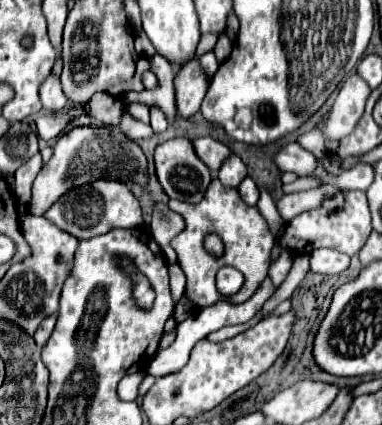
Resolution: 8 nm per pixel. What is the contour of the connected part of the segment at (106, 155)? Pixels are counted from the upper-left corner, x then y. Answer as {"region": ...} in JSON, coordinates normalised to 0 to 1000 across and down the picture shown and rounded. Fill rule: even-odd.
{"region":[[[196,294],[149,327],[134,379],[113,388],[107,412],[97,412],[86,431],[86,464],[76,473],[81,501],[107,506],[165,454],[191,440],[238,431],[243,421],[306,421],[332,435],[385,440],[385,369],[374,351],[353,332],[343,332],[317,304],[275,294]]]}

